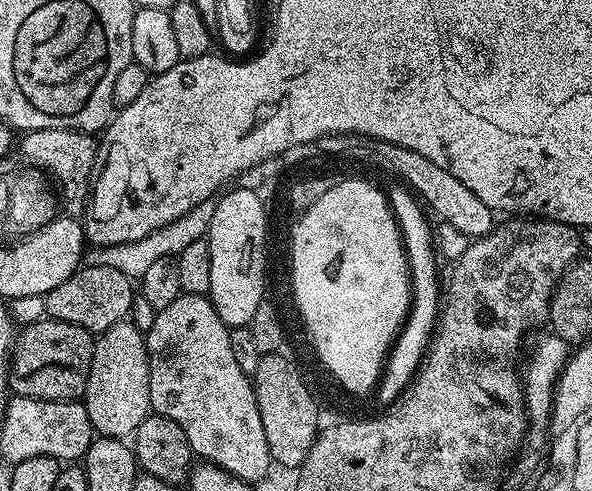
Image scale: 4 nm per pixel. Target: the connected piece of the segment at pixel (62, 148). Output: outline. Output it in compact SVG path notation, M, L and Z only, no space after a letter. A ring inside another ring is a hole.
M33 129L26 132L22 136L23 139L18 140L17 151L28 159L26 161L32 168L39 168L47 175L51 183L57 188L58 198L61 200L61 207L63 207L68 216L79 217L84 214L85 208L89 203L89 184L93 179L93 172L97 167L97 159L95 163L95 139L94 134L86 131L74 131L73 129Z

